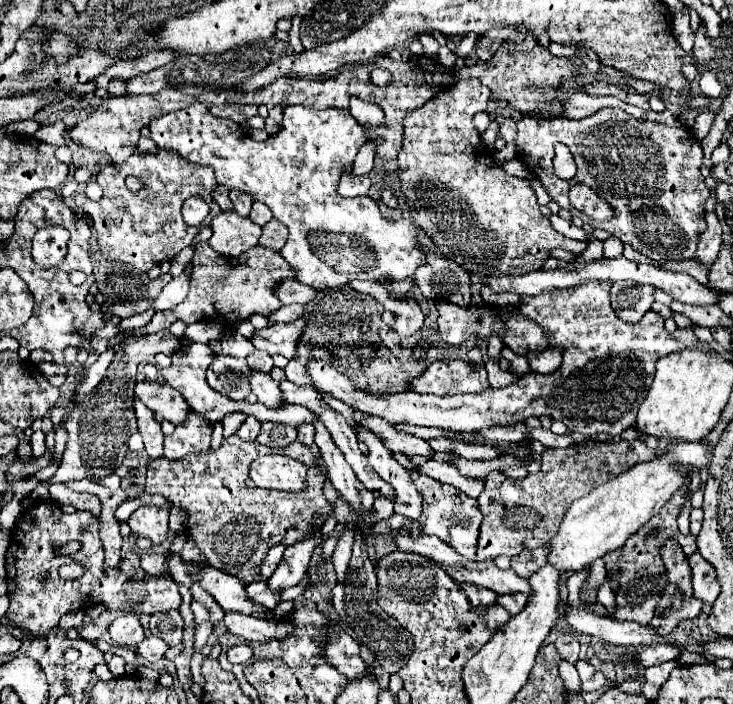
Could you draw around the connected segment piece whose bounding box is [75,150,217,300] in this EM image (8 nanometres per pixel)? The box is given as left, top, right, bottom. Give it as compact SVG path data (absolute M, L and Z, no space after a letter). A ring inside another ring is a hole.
M159 150L157 156L133 154L123 164L109 164L101 168L101 172L97 174L97 182L103 188L103 198L99 202L93 202L85 194L79 194L75 196L75 206L85 210L83 220L87 222L94 238L93 228L95 228L96 243L99 242L101 254L109 260L113 276L125 278L125 280L95 280L99 292L107 294L109 300L115 300L111 298L111 292L113 294L129 292L129 288L133 286L135 290L131 292L139 292L139 288L147 286L149 280L131 280L137 278L137 272L145 272L151 266L167 262L173 256L177 256L183 248L193 244L201 226L187 226L181 216L181 206L191 196L199 196L207 204L211 204L213 202L211 188L217 186L211 168L187 164L183 158L175 156L175 152L167 150ZM129 174L145 182L145 188L139 192L129 192L125 186L125 178Z

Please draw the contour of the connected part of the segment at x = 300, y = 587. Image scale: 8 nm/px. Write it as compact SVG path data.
M306 573L306 575L297 586L284 590L281 593L281 601L294 601L304 593L307 584L312 584L309 573Z

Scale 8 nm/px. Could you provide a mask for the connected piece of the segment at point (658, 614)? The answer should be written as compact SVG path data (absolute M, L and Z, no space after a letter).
M667 584L649 626L659 636L667 636L673 632L673 628L679 622L697 618L701 614L701 606L703 604L699 604L699 600L695 600L695 598L691 598L691 600L687 600L687 604L683 604L683 600L679 600L679 590L675 590L673 584Z

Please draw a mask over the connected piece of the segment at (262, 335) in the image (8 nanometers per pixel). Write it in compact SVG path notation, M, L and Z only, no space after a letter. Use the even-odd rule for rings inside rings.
M299 318L299 320L289 322L289 324L279 322L279 324L273 324L269 328L257 330L251 342L255 348L265 350L271 356L281 354L281 356L293 360L297 356L297 344L301 340L305 326L307 326L305 318Z

